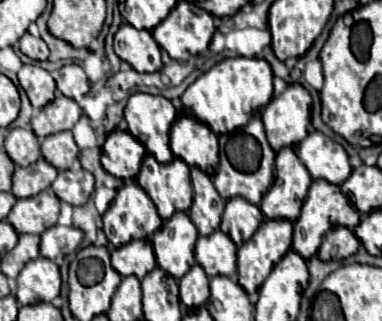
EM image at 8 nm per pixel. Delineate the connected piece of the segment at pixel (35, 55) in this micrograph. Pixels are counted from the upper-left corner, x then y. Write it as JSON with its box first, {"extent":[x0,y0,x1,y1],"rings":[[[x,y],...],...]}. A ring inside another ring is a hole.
{"extent":[20,33,50,61],"rings":[[[26,33],[26,35],[20,39],[20,51],[22,51],[24,55],[28,55],[30,59],[34,59],[34,61],[46,61],[48,55],[50,55],[48,45],[46,45],[40,37],[32,37],[30,33]]]}

